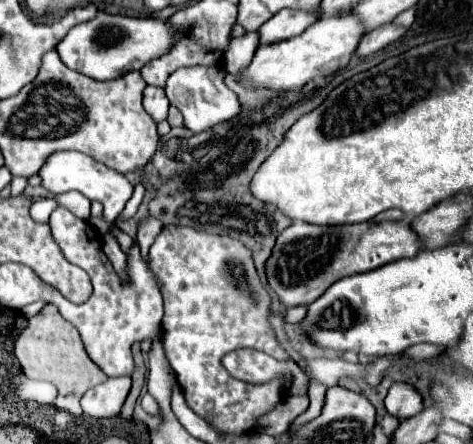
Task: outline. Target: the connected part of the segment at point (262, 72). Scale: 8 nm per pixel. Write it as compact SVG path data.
M321 16L315 24L311 24L303 34L295 38L259 46L253 62L239 76L247 88L271 88L279 92L299 90L317 76L331 76L345 68L365 32L367 28L355 16Z

